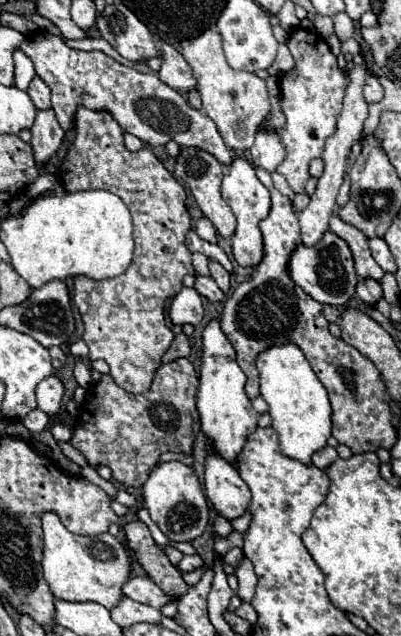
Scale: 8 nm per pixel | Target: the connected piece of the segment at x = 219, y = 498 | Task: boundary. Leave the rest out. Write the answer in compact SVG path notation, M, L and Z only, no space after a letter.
M207 455L205 493L217 513L227 521L241 517L251 503L251 491L237 469L219 455Z

